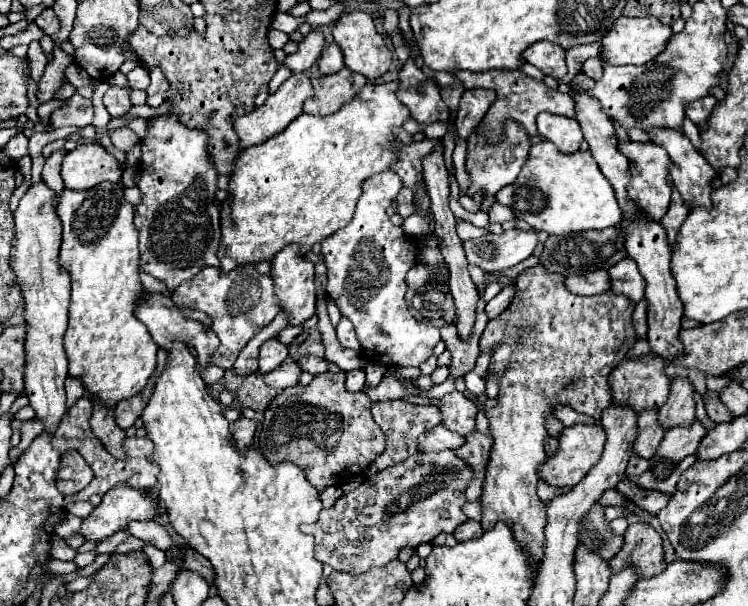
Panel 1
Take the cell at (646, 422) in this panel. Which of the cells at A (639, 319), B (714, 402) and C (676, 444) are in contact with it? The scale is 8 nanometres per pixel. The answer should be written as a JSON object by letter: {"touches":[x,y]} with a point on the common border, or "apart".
{"A":"apart","B":"apart","C":{"touches":[658,444]}}

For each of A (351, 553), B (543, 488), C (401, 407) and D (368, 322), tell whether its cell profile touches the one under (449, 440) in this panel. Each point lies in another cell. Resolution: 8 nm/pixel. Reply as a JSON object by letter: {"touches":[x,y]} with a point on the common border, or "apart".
{"A":{"touches":[436,451]},"B":"apart","C":{"touches":[425,433]},"D":"apart"}

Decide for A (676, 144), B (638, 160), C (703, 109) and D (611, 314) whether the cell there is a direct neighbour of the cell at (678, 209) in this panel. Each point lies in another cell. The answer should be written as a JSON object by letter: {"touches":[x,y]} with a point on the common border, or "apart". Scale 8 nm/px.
{"A":{"touches":[681,196]},"B":{"touches":[669,203]},"C":"apart","D":"apart"}

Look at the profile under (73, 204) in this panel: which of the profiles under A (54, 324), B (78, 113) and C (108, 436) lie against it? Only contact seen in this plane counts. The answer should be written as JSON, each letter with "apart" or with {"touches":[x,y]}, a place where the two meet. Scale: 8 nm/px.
{"A":{"touches":[69,289]},"B":"apart","C":{"touches":[103,405]}}

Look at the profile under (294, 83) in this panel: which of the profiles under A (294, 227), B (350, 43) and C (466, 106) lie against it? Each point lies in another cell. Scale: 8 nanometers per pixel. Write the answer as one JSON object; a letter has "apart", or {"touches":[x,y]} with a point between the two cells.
{"A":{"touches":[275,135]},"B":"apart","C":"apart"}

